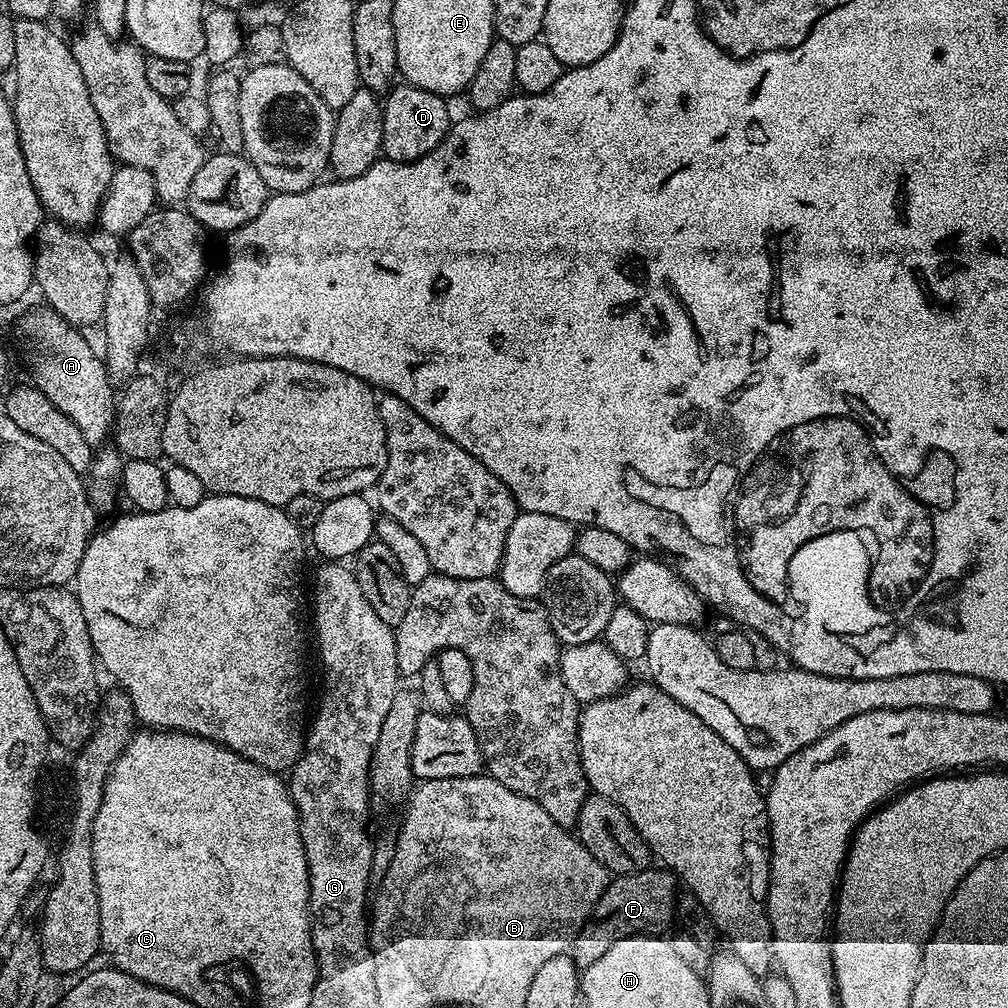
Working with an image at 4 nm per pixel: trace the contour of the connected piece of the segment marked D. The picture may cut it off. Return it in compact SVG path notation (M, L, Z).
M407 82L397 83L382 100L383 155L389 160L405 164L433 152L444 141L450 127L448 104L449 101L445 97L430 90L416 88Z

